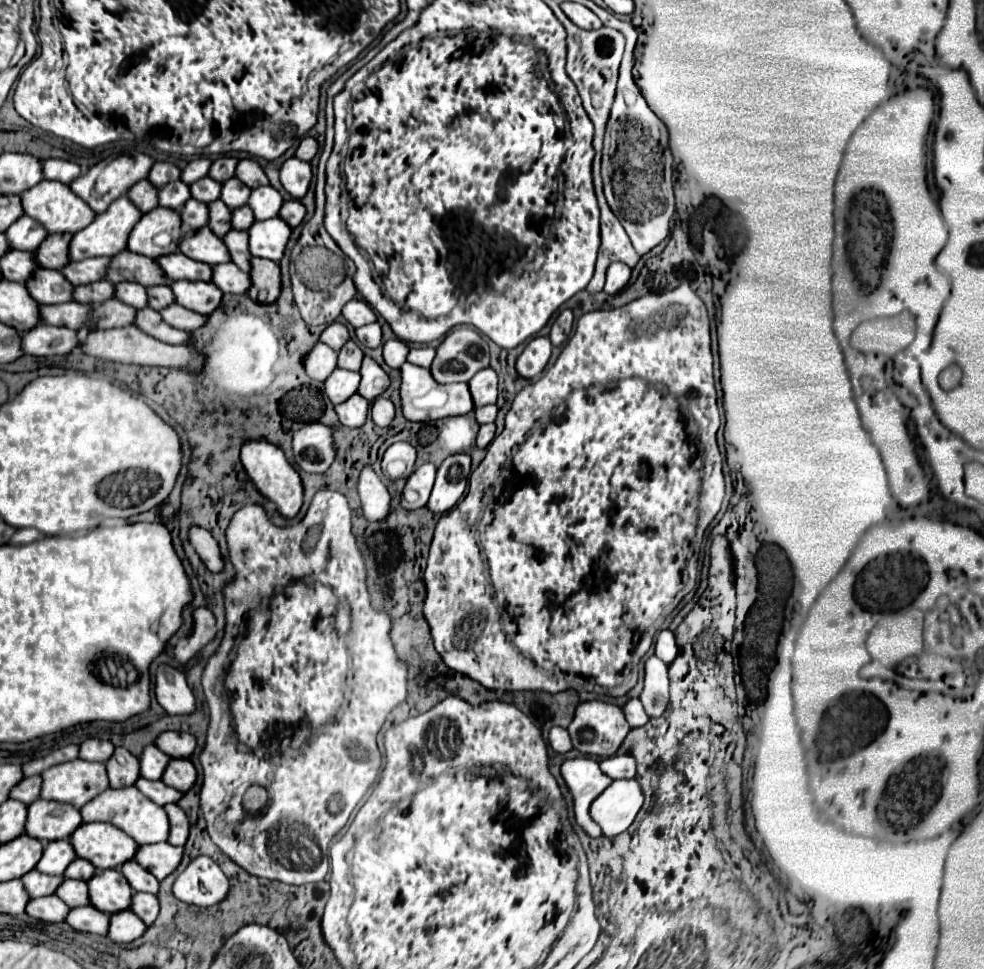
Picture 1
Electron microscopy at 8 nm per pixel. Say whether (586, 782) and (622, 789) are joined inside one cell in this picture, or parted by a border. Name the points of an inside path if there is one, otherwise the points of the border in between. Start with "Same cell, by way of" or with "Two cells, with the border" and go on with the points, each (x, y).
Two cells, with the border (603, 837), (600, 826), (590, 818), (589, 809), (593, 801), (613, 781)

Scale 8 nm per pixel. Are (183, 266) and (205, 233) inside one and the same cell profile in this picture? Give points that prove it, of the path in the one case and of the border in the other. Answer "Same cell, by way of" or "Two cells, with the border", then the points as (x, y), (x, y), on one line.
Two cells, with the border (177, 251), (185, 254), (188, 258), (204, 262), (204, 264), (211, 264), (213, 267)

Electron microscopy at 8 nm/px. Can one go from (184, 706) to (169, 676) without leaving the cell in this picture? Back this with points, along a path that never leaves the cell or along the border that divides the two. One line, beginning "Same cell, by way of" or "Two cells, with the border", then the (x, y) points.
Same cell, by way of (178, 676)

